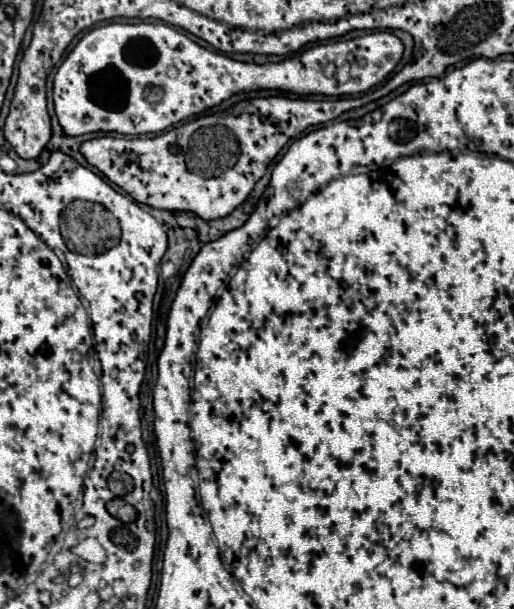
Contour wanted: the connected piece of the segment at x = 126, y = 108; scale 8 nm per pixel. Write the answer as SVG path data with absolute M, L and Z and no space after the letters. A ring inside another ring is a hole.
M109 23L97 27L83 35L83 39L75 45L75 49L67 55L61 67L55 73L53 81L53 99L55 113L59 125L65 135L85 135L96 132L123 133L123 135L145 135L145 133L161 133L194 115L201 115L209 107L219 105L223 99L233 93L253 91L253 89L283 89L297 95L355 95L365 93L373 85L381 83L393 67L399 63L403 55L403 43L389 31L369 33L351 41L337 41L327 45L311 47L295 57L289 57L275 65L247 65L241 61L233 61L225 55L211 53L209 49L191 41L183 31L177 31L165 23ZM347 55L355 55L355 75L347 83L339 83L335 77L325 77L325 65L335 63L343 65Z

